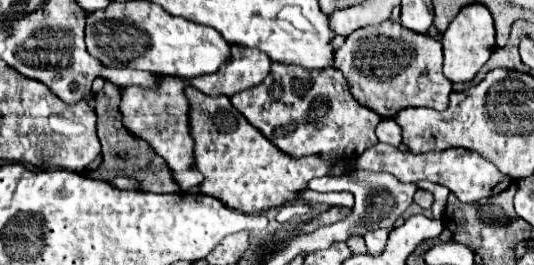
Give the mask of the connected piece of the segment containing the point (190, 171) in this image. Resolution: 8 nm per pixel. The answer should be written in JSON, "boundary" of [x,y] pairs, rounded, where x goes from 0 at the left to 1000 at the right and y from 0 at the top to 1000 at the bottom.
{"boundary":[[[303,287],[292,317],[292,332],[266,332],[266,325],[232,325],[228,332],[228,468],[236,468],[236,491],[277,536],[277,551],[311,604],[330,694],[341,725],[352,725],[356,709],[367,709],[378,694],[378,657],[363,626],[363,521],[356,506],[352,468],[352,370],[345,355],[348,302],[333,287]]]}

